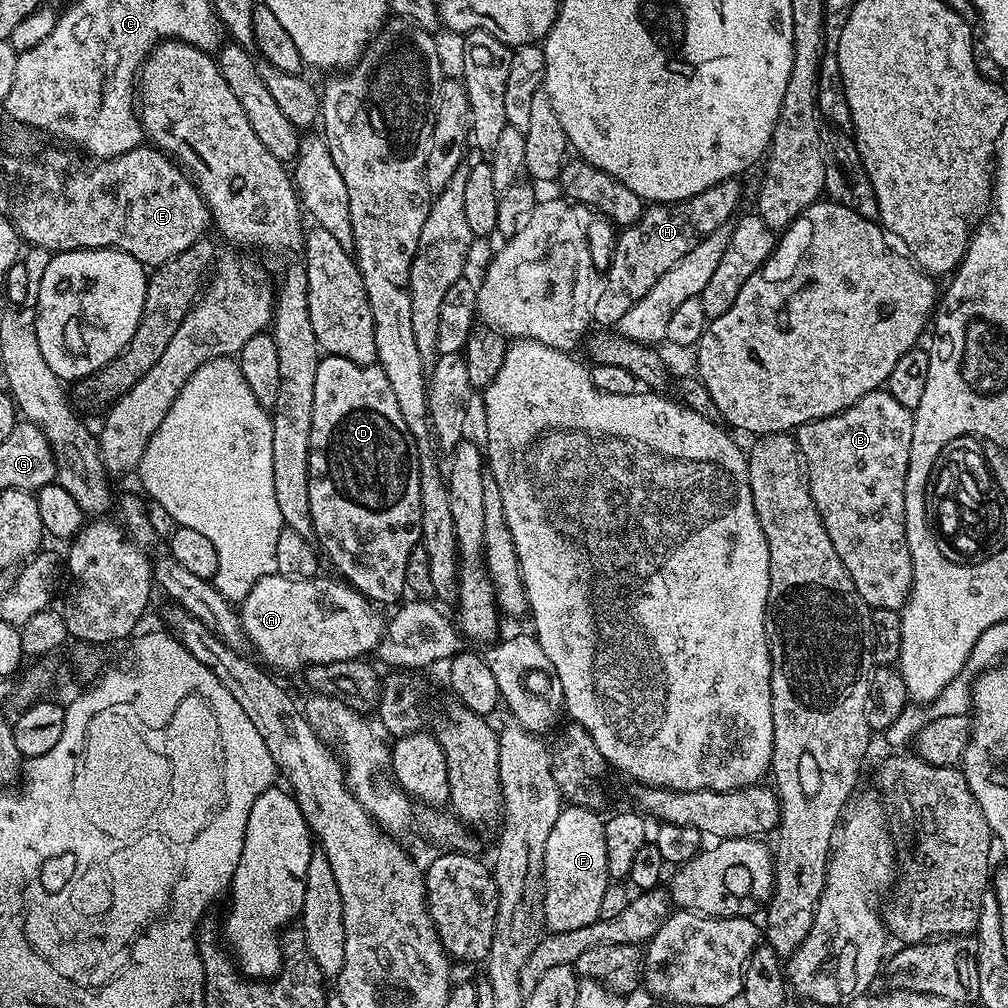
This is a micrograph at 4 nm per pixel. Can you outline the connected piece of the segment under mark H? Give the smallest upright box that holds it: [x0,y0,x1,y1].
[593,179,740,326]

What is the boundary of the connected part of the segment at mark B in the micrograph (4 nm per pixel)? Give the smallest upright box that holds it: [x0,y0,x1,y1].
[794,390,914,609]

